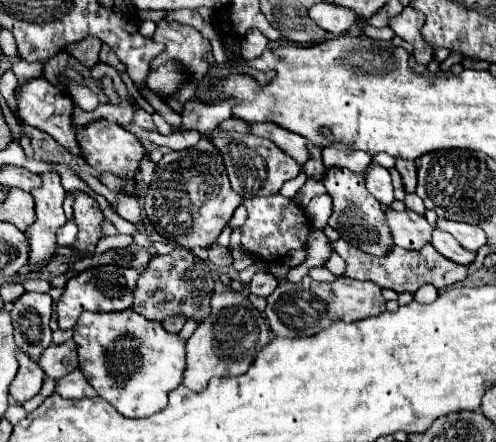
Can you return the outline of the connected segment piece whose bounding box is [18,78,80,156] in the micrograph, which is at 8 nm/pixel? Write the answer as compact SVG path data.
M46 78L30 80L20 92L18 92L18 116L24 120L24 124L34 126L46 134L50 134L60 146L64 146L70 154L80 156L80 144L76 140L76 128L72 124L72 98L64 94L62 90L54 88Z

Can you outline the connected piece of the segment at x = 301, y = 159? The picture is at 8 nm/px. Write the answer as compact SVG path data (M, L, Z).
M252 124L252 134L272 140L280 150L290 154L298 164L304 164L308 160L308 140L302 136L288 132L276 124Z

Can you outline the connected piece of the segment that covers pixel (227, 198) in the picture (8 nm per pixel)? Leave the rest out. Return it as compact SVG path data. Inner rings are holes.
M204 136L188 150L168 152L162 156L162 160L156 164L152 182L144 192L142 214L146 220L150 220L160 236L192 250L214 244L240 202L242 196L230 188L230 180L218 150L212 148L212 142Z

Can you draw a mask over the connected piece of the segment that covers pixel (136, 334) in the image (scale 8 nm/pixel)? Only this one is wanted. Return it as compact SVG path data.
M82 312L74 326L80 370L90 386L110 402L122 416L148 418L168 404L168 394L182 382L184 374L184 340L168 334L160 322L150 322L136 312Z

